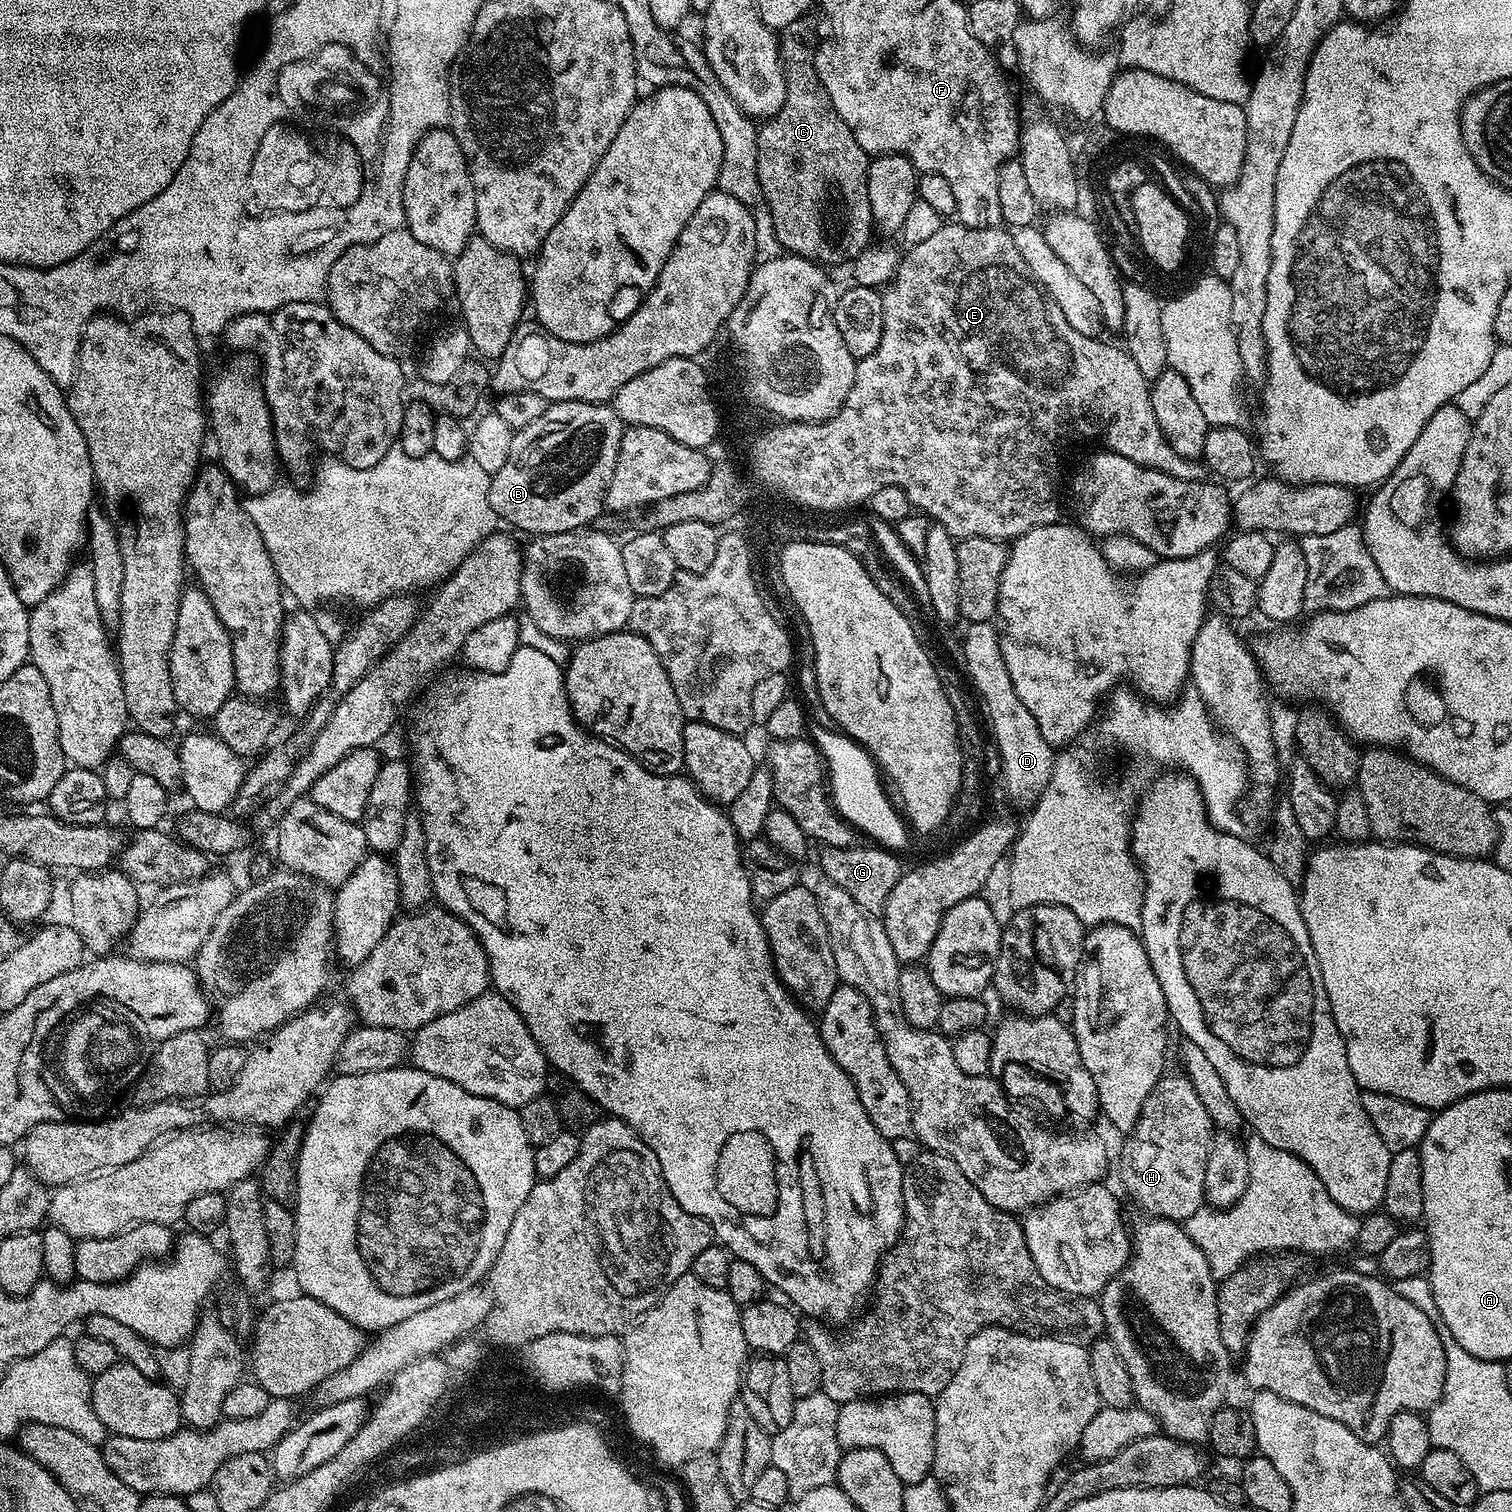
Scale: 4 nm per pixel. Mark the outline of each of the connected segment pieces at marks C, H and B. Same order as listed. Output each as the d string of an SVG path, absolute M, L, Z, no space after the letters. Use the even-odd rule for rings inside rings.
M809 14L798 18L779 33L780 67L786 78L786 98L782 110L776 116L769 116L758 128L758 174L762 200L776 227L776 237L780 239L780 247L785 253L814 260L821 265L829 266L839 258L840 252L828 241L824 233L824 212L820 207L828 196L832 184L840 191L844 199L844 233L840 236L840 244L848 258L855 258L862 250L873 243L874 225L870 214L870 198L866 190L868 177L868 153L858 146L850 126L842 122L838 110L830 102L826 90L816 73L818 59L818 43L821 21L815 20L815 15Z
M1161 1076L1120 1152L1120 1180L1148 1216L1183 1222L1194 1210L1205 1207L1206 1154L1213 1131L1210 1114L1187 1076Z
M558 400L549 403L546 414L538 422L513 431L510 455L502 470L491 473L490 506L494 506L497 521L509 524L529 537L549 536L559 532L584 530L591 522L599 521L606 508L608 487L614 478L618 450L626 425L608 404L591 404Z

